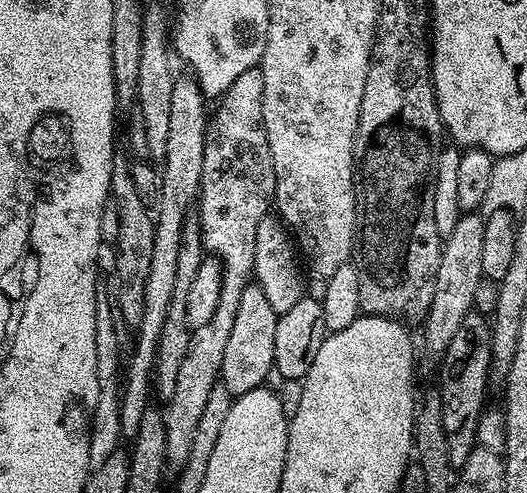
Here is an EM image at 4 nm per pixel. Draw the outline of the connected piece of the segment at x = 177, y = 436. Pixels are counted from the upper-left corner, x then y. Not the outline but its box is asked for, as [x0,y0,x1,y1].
[162,67,275,470]

